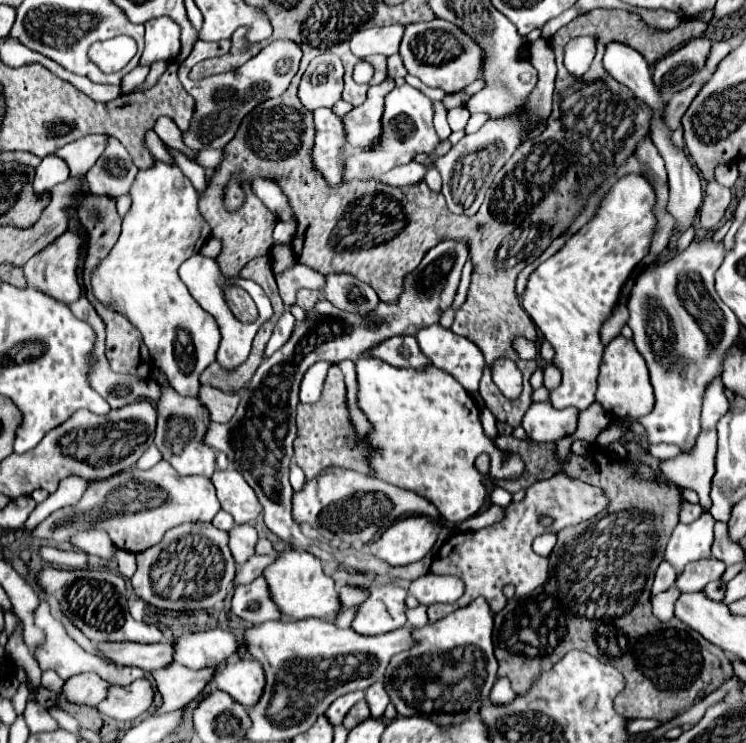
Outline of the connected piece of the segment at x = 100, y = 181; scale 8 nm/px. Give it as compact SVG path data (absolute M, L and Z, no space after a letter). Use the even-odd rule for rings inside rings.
M110 137L104 155L86 173L86 183L92 195L106 195L116 199L128 195L136 173L138 169L132 163L130 153L118 143L118 139Z

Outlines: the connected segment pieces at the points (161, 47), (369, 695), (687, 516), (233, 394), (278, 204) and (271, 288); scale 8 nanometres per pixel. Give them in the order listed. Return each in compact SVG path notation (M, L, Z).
M166 17L150 19L146 23L146 47L140 59L140 65L150 65L158 59L174 61L168 57L168 33L166 33Z
M376 681L374 685L370 685L366 689L366 701L370 705L370 711L372 711L372 717L382 717L384 715L384 709L386 705L390 703L388 699L388 693L384 689L384 681Z
M682 501L680 503L680 523L692 523L694 519L698 519L702 515L702 507Z
M202 385L200 389L200 401L210 407L210 419L218 423L228 423L232 419L240 403L240 395L242 391L220 391L210 385Z
M254 177L252 181L248 181L248 185L252 193L272 211L272 215L276 215L276 219L294 219L288 197L282 193L278 183L264 177Z
M256 257L256 259L252 259L252 261L242 269L240 277L242 277L242 279L252 279L254 283L258 283L258 285L266 291L266 295L270 297L270 301L272 301L272 295L278 295L270 257Z

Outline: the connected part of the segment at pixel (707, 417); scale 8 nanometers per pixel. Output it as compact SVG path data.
M718 375L718 379L712 379L712 383L708 383L708 391L704 391L702 403L702 429L714 429L716 423L726 415L730 403L724 391L726 387L722 383L722 375Z

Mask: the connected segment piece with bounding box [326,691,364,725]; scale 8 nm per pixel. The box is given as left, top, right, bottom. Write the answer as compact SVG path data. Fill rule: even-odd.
M354 691L354 693L346 693L342 697L338 697L326 711L326 717L330 719L332 725L338 725L344 721L346 713L352 709L352 705L356 705L358 701L364 699L364 691Z

